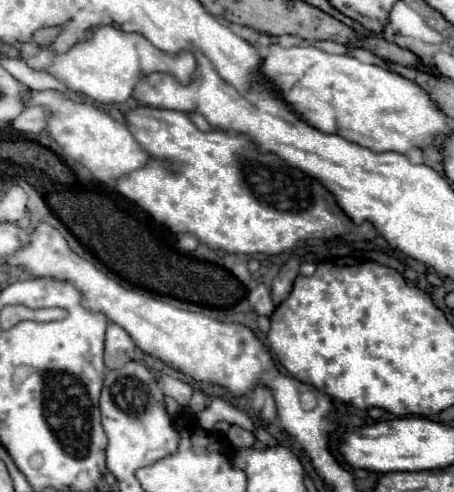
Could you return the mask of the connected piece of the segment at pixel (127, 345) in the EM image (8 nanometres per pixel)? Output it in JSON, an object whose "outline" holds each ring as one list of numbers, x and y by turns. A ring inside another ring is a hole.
{"outline":[[109,324,105,334,105,366,109,370,123,368,127,362,133,360,133,352,135,344,131,336,117,324]]}

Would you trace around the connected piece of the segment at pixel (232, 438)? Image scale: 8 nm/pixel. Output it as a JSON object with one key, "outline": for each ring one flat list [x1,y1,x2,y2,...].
{"outline":[[235,424,229,428,229,434,227,436,229,436,229,442,235,448,251,448,253,442,255,442,255,436,249,430,245,430,241,426,235,426]]}

